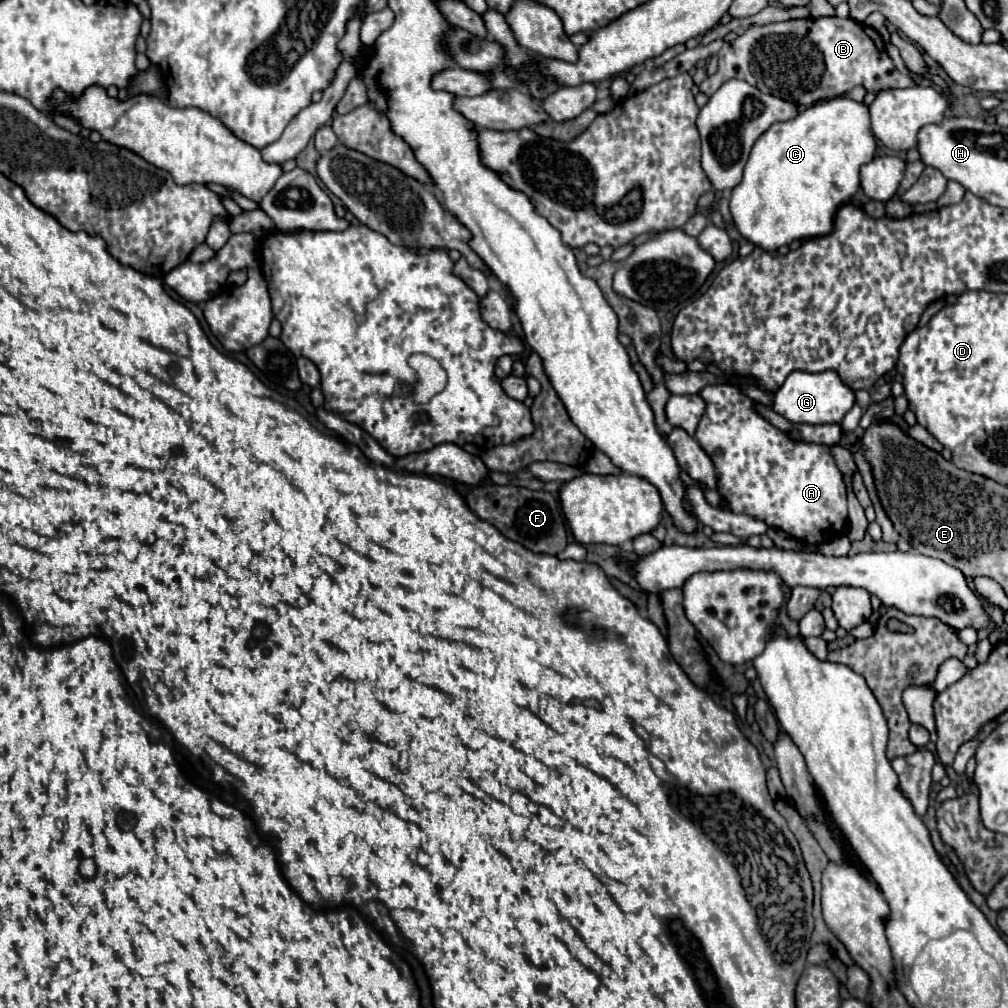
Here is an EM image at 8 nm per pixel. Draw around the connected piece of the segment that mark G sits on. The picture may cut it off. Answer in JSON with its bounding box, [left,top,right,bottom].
[773,371,855,425]

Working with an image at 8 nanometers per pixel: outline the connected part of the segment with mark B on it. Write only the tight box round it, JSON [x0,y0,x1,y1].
[699,17,915,105]

